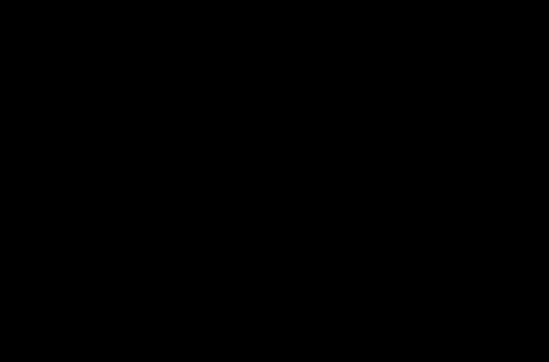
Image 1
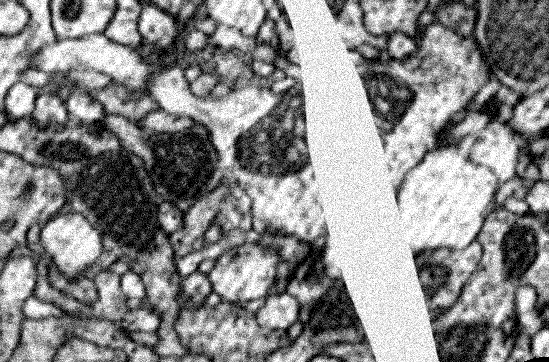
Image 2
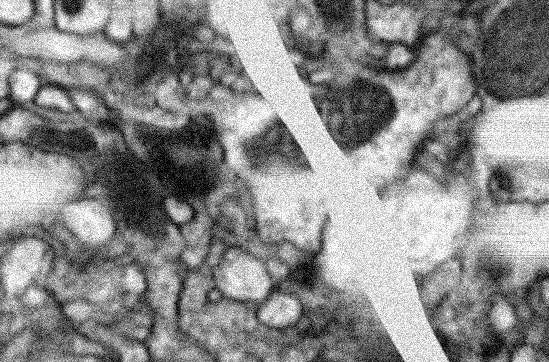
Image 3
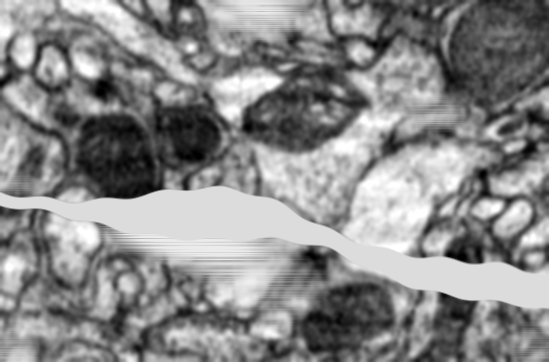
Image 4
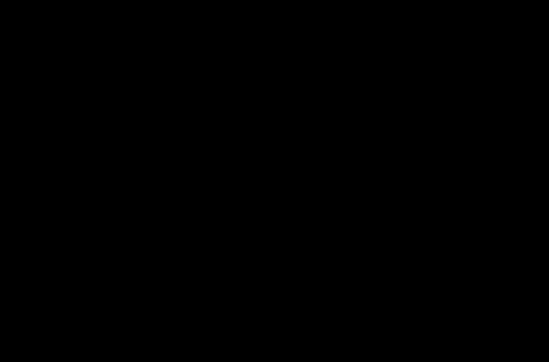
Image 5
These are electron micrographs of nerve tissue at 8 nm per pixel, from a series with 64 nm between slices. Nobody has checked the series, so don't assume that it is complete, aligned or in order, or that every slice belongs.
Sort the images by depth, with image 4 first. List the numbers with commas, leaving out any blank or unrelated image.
4, 2, 3

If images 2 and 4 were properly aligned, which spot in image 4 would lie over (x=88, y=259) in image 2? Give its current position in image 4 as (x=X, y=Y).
(x=88, y=252)

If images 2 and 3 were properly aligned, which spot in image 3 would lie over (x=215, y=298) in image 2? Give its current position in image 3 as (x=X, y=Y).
(x=217, y=293)

